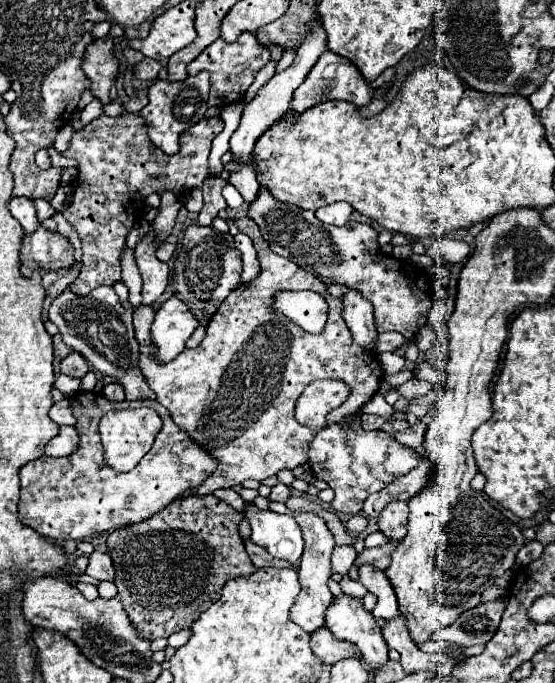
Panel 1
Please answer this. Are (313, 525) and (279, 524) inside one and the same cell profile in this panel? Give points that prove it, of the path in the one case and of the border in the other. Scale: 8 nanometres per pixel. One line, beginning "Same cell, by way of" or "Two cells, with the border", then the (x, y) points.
Two cells, with the border (270, 510), (293, 517), (302, 530), (305, 541), (304, 553), (302, 553), (302, 558), (297, 568)

